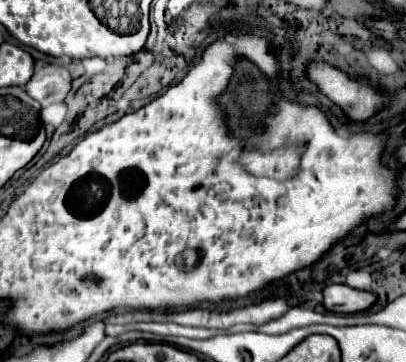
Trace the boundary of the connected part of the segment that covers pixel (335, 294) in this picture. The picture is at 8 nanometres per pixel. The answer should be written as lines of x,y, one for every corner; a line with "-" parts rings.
332,284
324,288
324,306
330,312
354,314
364,312
376,304
376,296
366,290
356,290
346,284

